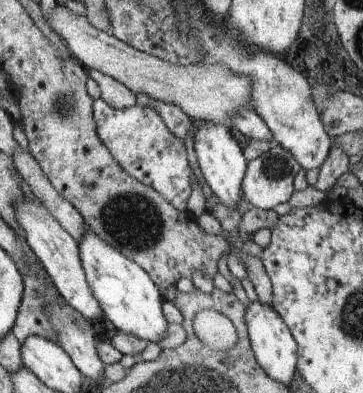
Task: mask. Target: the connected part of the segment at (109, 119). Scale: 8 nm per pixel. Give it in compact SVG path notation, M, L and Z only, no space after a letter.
M100 98L93 102L93 117L99 140L114 160L132 178L162 194L176 210L186 211L195 175L188 161L184 140L166 128L160 115L151 107L140 104L126 110L116 110Z

